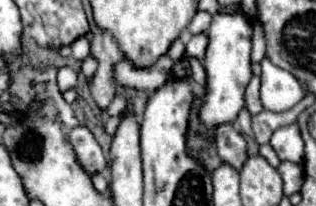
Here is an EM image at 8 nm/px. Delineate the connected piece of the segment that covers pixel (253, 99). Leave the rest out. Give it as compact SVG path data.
M253 77L251 83L247 85L247 91L245 91L245 107L249 109L251 115L257 115L263 111L263 105L259 101L259 77Z

